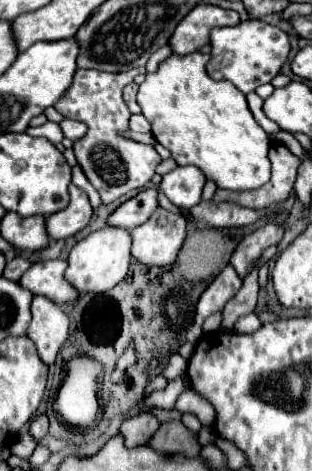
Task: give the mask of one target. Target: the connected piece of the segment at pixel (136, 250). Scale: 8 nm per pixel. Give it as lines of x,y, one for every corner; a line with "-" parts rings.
158,208
144,224
132,228
130,236
130,254
138,262
146,266
170,266
186,238
186,222
180,214

